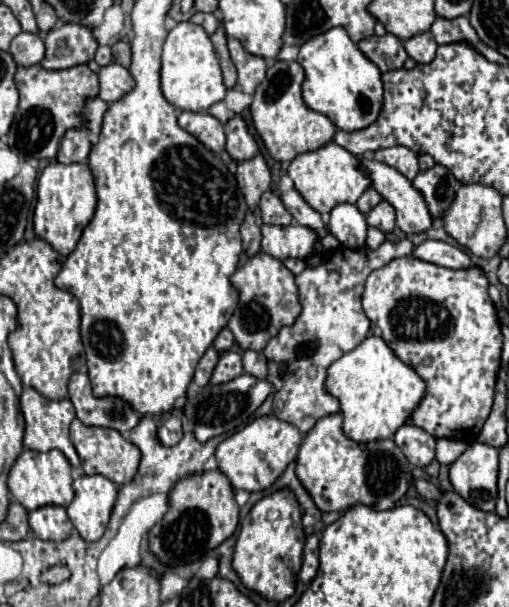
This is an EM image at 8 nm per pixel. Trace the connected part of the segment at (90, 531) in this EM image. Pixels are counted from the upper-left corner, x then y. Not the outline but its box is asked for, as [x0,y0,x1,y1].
[66,474,116,542]

